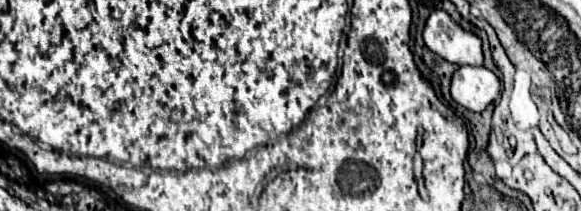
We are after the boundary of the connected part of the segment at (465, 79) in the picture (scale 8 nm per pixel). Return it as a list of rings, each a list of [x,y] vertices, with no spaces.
[[[461,66],[451,80],[453,100],[471,112],[483,112],[499,96],[499,92],[499,78],[483,66]]]

